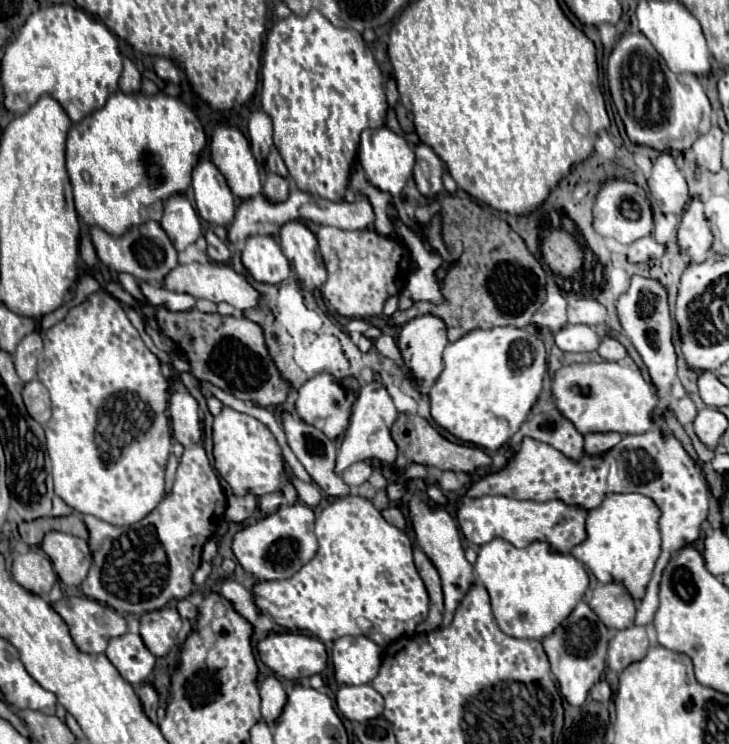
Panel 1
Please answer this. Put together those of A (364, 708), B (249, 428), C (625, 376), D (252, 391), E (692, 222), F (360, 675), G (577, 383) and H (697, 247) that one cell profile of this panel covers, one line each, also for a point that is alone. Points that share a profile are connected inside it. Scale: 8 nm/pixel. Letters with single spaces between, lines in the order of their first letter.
A
B
C G
D
E H
F

